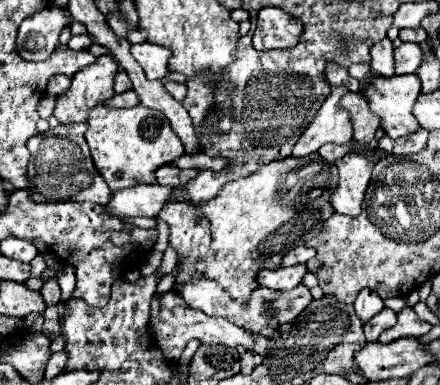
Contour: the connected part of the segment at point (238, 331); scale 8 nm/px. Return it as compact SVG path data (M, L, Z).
M168 292L162 296L162 308L160 308L160 316L158 318L150 318L150 334L154 336L154 340L158 342L158 346L162 348L164 356L174 364L178 362L178 356L182 354L182 350L186 348L186 344L196 338L202 344L224 344L230 348L236 346L246 346L246 348L254 348L254 338L252 332L246 332L244 328L220 318L220 316L206 316L200 310L190 310L188 304L182 300L182 296L178 296L176 292Z

